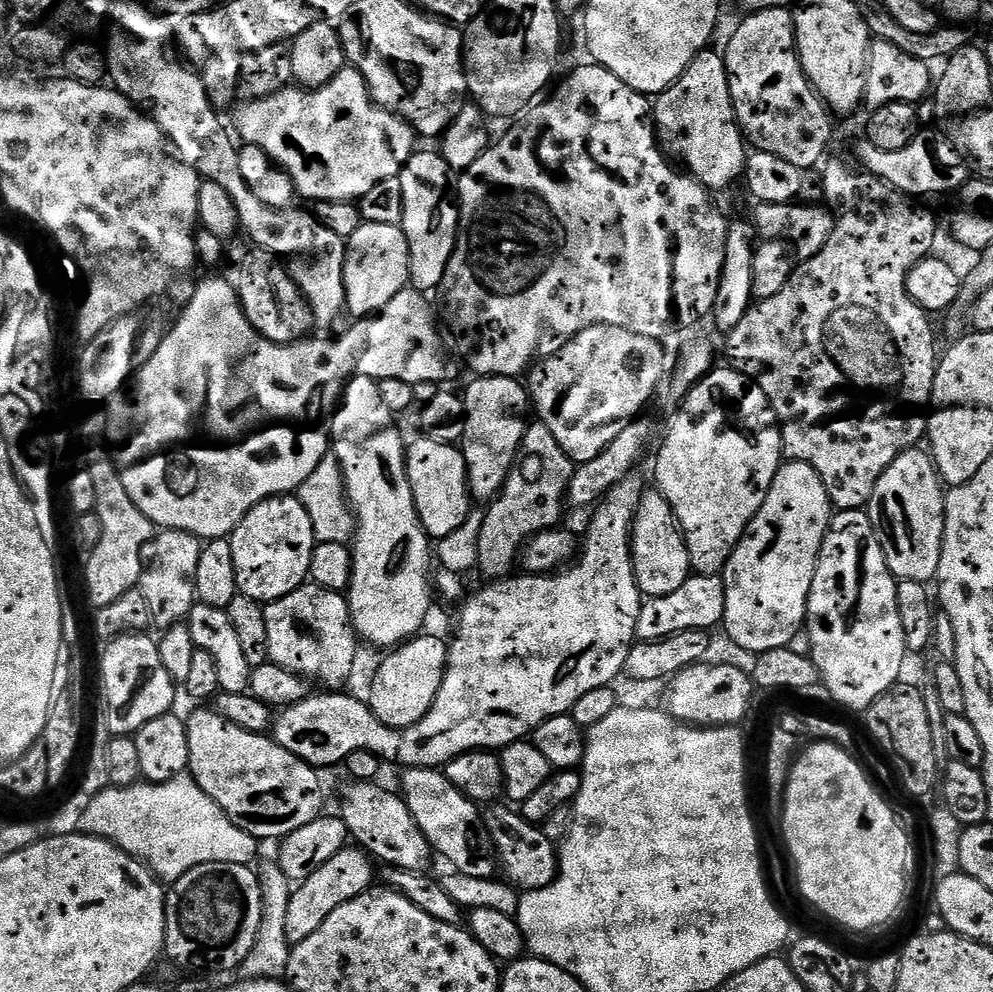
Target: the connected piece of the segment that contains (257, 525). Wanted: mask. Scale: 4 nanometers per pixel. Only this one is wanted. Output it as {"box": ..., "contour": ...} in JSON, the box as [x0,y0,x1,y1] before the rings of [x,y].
{"box":[230,495,316,602],"contour":[[[299,495],[275,496],[264,500],[232,531],[230,537],[234,550],[234,568],[236,570],[236,586],[239,595],[254,598],[261,602],[277,600],[309,579],[308,571],[312,555],[316,549],[314,526],[310,526],[310,514],[306,514],[306,506],[302,506]]]}

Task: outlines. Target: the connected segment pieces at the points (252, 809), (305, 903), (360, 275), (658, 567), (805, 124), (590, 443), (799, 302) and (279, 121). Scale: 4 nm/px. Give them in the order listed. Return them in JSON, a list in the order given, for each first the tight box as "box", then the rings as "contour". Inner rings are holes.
[{"box":[186,706,325,841],"contour":[[[200,706],[192,717],[187,717],[186,736],[190,738],[190,758],[188,772],[202,786],[202,790],[222,809],[228,817],[239,824],[242,830],[256,837],[257,841],[266,838],[283,840],[298,826],[314,822],[325,811],[324,788],[320,785],[321,773],[304,760],[299,760],[290,750],[276,743],[271,735],[242,730],[234,726],[212,706]]]},{"box":[286,846,378,944],"contour":[[[349,846],[338,850],[338,854],[334,854],[334,858],[326,862],[326,866],[314,870],[310,878],[299,881],[289,900],[289,914],[286,915],[286,938],[290,944],[306,942],[306,938],[310,938],[310,934],[314,934],[314,930],[318,930],[318,926],[322,926],[322,922],[326,922],[326,918],[330,918],[330,914],[334,914],[338,906],[369,891],[374,884],[372,879],[375,876],[377,879],[378,876],[378,872],[372,869],[372,864],[374,865],[373,857],[363,848]]]},{"box":[344,222,410,318],"contour":[[[361,222],[358,230],[347,237],[346,262],[344,263],[344,284],[348,287],[348,304],[353,317],[367,318],[379,314],[400,292],[409,287],[410,274],[410,246],[401,225],[382,226],[382,222]]]},{"box":[632,491,693,598],"contour":[[[645,491],[642,497],[632,530],[632,565],[640,591],[648,598],[674,594],[674,590],[678,590],[678,586],[682,586],[682,582],[693,575],[684,534],[676,523],[676,517],[672,515],[668,499],[660,495],[659,491]]]},{"box":[722,8,833,170],"contour":[[[771,8],[761,12],[748,12],[745,17],[733,30],[732,37],[728,40],[728,49],[723,49],[722,52],[730,82],[730,98],[745,141],[755,151],[776,154],[783,161],[790,162],[790,166],[798,166],[802,170],[808,170],[816,163],[819,165],[825,159],[824,151],[832,140],[833,117],[824,101],[812,89],[812,83],[806,78],[800,65],[792,12],[788,8]]]},{"box":[526,324,664,465],"contour":[[[592,324],[586,330],[579,332],[577,336],[573,336],[571,340],[565,340],[564,345],[554,353],[553,356],[545,356],[527,373],[526,387],[530,393],[530,404],[537,412],[537,417],[542,418],[542,422],[547,425],[554,438],[558,438],[558,444],[562,446],[562,450],[572,459],[573,465],[585,464],[590,462],[590,458],[598,458],[598,454],[602,454],[602,450],[606,450],[606,446],[610,446],[610,442],[614,442],[614,438],[618,438],[618,434],[622,434],[622,430],[626,430],[626,426],[630,426],[630,422],[637,419],[641,415],[640,412],[648,404],[648,399],[656,392],[656,387],[660,384],[660,379],[664,376],[664,348],[660,340],[655,340],[649,336],[642,334],[634,334],[630,330],[626,330],[622,326],[606,326],[605,324]]]},{"box":[724,159,938,512],"contour":[[[829,159],[827,163],[823,165],[824,168],[824,200],[823,203],[831,208],[831,211],[835,213],[834,223],[832,225],[832,233],[830,238],[826,242],[826,246],[822,246],[822,250],[818,250],[818,254],[814,254],[814,258],[809,260],[800,260],[799,263],[793,267],[792,277],[786,282],[786,286],[782,286],[782,290],[778,290],[778,294],[774,294],[774,298],[766,298],[765,300],[758,300],[753,303],[752,307],[748,309],[746,318],[742,318],[742,322],[738,322],[738,326],[734,326],[732,332],[727,333],[726,339],[728,340],[724,344],[724,352],[728,355],[727,363],[735,370],[740,372],[744,376],[747,376],[752,383],[757,384],[762,390],[762,394],[766,394],[766,398],[770,402],[772,407],[772,413],[776,416],[776,422],[780,429],[780,442],[782,445],[782,452],[788,460],[797,460],[803,464],[808,464],[816,471],[818,478],[822,478],[822,486],[826,486],[826,494],[828,495],[828,501],[832,503],[833,509],[849,512],[855,508],[863,509],[868,503],[868,499],[874,494],[874,486],[878,482],[878,478],[882,478],[882,474],[886,470],[886,466],[890,466],[890,462],[894,462],[894,458],[898,458],[898,454],[908,451],[910,448],[917,447],[925,439],[926,436],[926,411],[924,407],[929,407],[932,398],[932,387],[934,386],[934,378],[936,377],[936,365],[938,363],[938,351],[936,352],[936,336],[932,333],[932,324],[930,321],[929,313],[925,312],[923,308],[919,308],[916,303],[908,296],[906,290],[906,278],[910,274],[910,270],[920,260],[928,259],[932,248],[936,244],[936,220],[923,208],[923,203],[917,202],[913,197],[906,196],[904,193],[894,190],[886,182],[882,182],[876,176],[871,176],[870,173],[863,170],[855,170],[851,172],[846,165],[840,160]]]},{"box":[235,66,418,202],"contour":[[[345,66],[338,75],[330,78],[330,82],[320,88],[309,90],[303,86],[289,86],[278,90],[278,94],[248,98],[243,102],[244,105],[241,103],[235,109],[235,135],[244,144],[261,148],[273,164],[283,168],[292,177],[297,193],[312,200],[311,202],[359,201],[372,187],[378,186],[378,182],[399,176],[406,161],[418,148],[416,129],[401,116],[387,112],[382,106],[374,103],[364,76],[357,68],[351,66]]]}]

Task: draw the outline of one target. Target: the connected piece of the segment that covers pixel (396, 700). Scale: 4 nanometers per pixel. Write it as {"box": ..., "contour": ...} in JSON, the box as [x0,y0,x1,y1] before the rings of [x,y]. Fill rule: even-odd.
{"box":[372,634,448,728],"contour":[[[417,634],[389,651],[372,680],[372,713],[391,728],[414,726],[434,706],[434,698],[438,698],[448,668],[448,644],[436,636],[424,635]]]}

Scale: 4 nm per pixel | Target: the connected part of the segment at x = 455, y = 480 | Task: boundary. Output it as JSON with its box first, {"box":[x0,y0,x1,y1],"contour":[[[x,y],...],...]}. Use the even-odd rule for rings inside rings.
{"box":[406,434,474,542],"contour":[[[427,434],[421,435],[421,440],[416,440],[407,445],[406,448],[408,454],[408,477],[410,478],[410,490],[414,490],[414,504],[418,510],[418,518],[422,522],[424,531],[428,533],[429,537],[433,541],[441,540],[441,542],[447,541],[450,534],[454,534],[454,530],[458,530],[458,526],[462,526],[462,522],[466,522],[466,518],[473,515],[474,508],[474,497],[472,492],[468,489],[468,467],[466,466],[466,458],[464,457],[463,451],[456,444],[443,444],[437,440],[430,439]]]}

